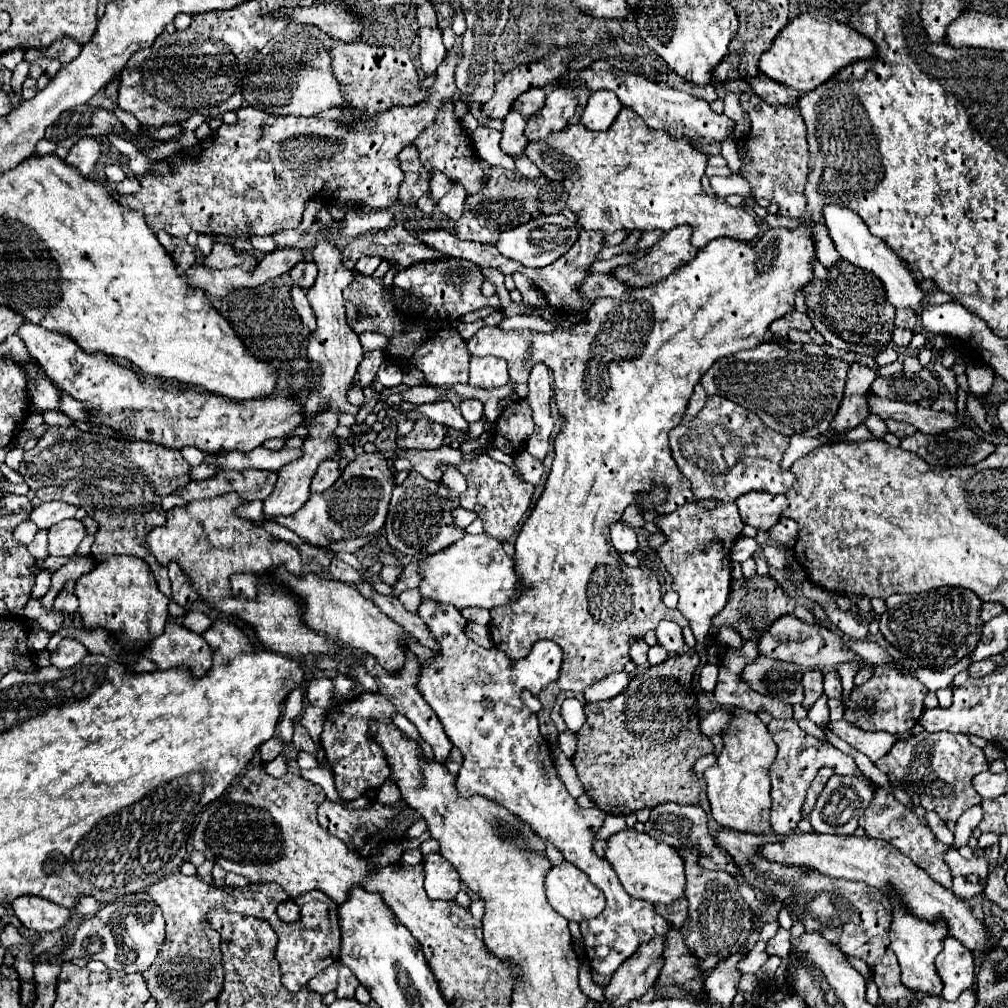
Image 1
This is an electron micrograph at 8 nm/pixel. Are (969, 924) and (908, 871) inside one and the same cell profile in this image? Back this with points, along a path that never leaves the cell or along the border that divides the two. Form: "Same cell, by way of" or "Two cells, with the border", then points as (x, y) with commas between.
Same cell, by way of (963, 915)

